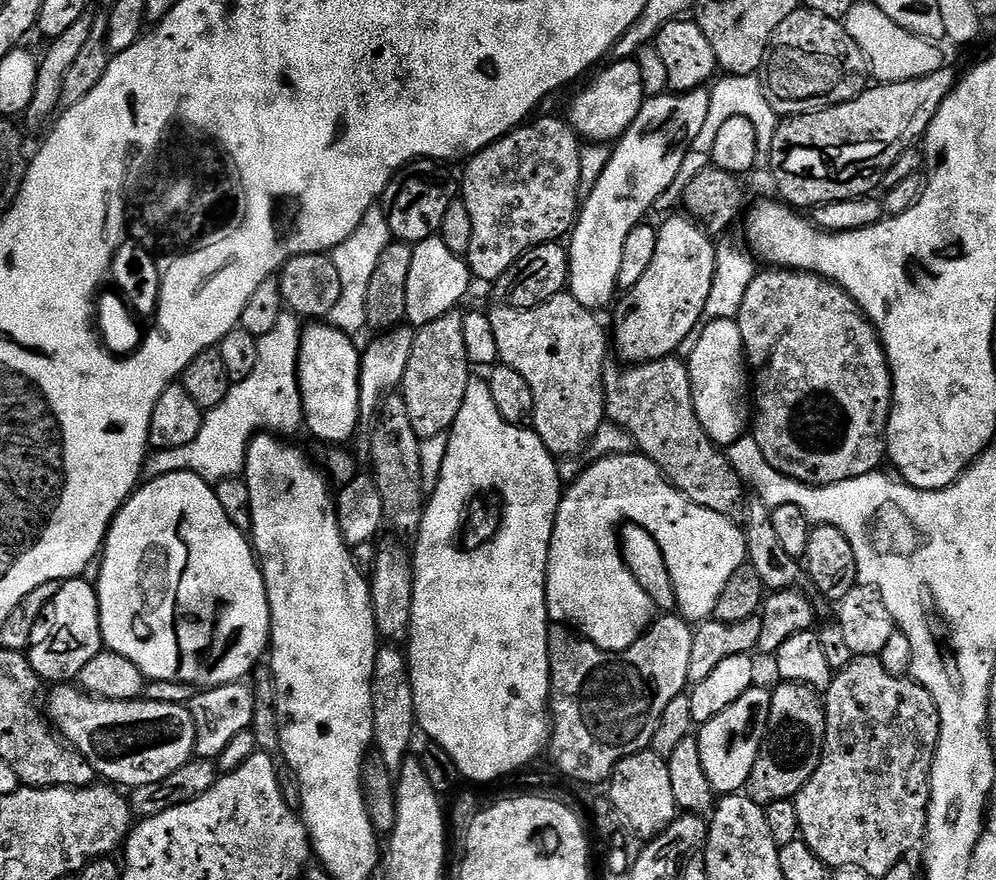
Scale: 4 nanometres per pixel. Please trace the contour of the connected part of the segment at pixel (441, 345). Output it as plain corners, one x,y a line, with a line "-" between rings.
463,311
442,314
442,318
423,325
415,333
402,381
402,395
410,426
421,441
429,440
431,436
443,436
451,429
458,418
458,410
462,408
462,398
466,396
470,379
468,368
470,361
464,346

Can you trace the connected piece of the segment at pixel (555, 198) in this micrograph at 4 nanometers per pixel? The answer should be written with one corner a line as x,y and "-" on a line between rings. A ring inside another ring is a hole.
556,116
536,119
529,119
520,127
507,132
503,138
477,152
463,165
462,202
466,206
466,214
470,214
470,246
466,253
466,263
477,281
495,282
532,248
567,237
576,222
582,204
581,137
576,135
575,128
567,119
559,120

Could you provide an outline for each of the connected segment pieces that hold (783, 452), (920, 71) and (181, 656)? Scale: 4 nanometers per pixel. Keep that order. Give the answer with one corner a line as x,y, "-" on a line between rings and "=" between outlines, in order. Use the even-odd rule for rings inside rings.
772,266
767,270
757,271
750,282
745,298
742,299
738,323
742,330
746,363
750,369
750,388
754,393
754,415
750,420
750,432
756,437
758,450
762,450
762,458
766,458
766,462
770,462
770,466
774,466
774,470
778,470
783,476
813,486
846,482
850,478
877,471
881,467
880,459
883,461
886,456
888,414
892,410
892,372
888,368
888,355
884,353
884,346
880,343
879,332
860,311
854,298
850,298
838,285
815,272
797,272
791,268
=
854,2
843,18
843,26
854,38
856,45
862,50
864,63
873,81
882,84
906,82
914,78
922,78
934,74
934,70
945,67
946,60
939,52
937,45
931,40
923,40
920,36
910,34
910,30
902,30
898,22
886,18
878,6
871,2
=
171,472
165,476
157,476
149,479
144,483
141,483
136,491
125,500
124,505
122,505
119,512
117,512
116,517
113,518
112,524
108,528
108,535
104,537
102,555
98,560
98,568
100,564
100,577
98,577
97,580
94,580
94,587
96,589
98,606
100,607
100,633
104,639
104,648
109,652
117,652
122,658
128,658
149,681
174,680
178,684
191,684
193,689
196,690
217,688
223,684
235,684
243,681
245,679
244,675
246,675
247,672
263,658
263,656
265,659
266,653
270,648
270,637
272,634
272,619
270,618
270,606
268,605
268,595
266,594
266,586
264,585
264,575
260,572
258,557
254,551
253,545
250,543
249,537
245,535
242,529
234,522
230,522
226,510
222,510
222,502
218,502
215,487
213,487
209,481
202,479
198,474
194,474
193,472

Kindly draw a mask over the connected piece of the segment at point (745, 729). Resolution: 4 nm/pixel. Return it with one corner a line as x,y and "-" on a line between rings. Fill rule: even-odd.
754,686
738,698
722,714
718,714
710,722
706,722
698,732
700,753
702,754
702,770
706,770
706,778
710,782
713,793
736,794
747,785
750,774
754,770
754,762
758,758
760,744
764,740
764,732
768,728
770,718
771,691
766,687

